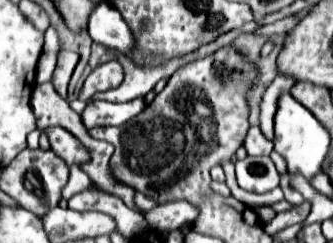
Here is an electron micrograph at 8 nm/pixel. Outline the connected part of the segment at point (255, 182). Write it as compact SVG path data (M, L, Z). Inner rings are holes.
M245 157L235 163L237 183L245 191L267 193L279 187L279 173L271 157Z

